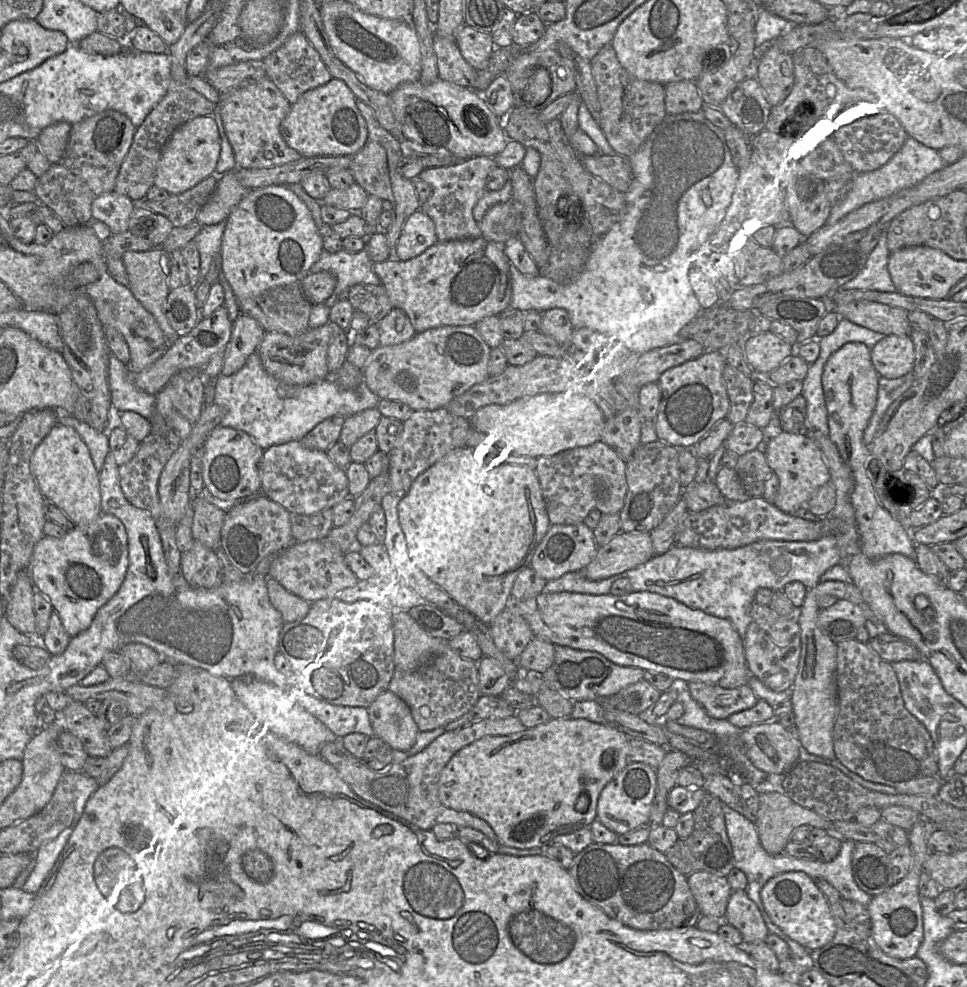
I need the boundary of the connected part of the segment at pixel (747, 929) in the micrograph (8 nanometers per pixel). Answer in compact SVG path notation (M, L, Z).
M744 890L732 892L724 921L740 931L746 945L765 942L769 933L760 910Z

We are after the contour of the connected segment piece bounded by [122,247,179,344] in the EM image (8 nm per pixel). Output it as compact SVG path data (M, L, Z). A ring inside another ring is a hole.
M161 247L144 252L128 251L122 258L129 278L128 288L144 308L154 316L166 338L172 344L179 336L166 316L166 300L170 292L170 259L171 254Z

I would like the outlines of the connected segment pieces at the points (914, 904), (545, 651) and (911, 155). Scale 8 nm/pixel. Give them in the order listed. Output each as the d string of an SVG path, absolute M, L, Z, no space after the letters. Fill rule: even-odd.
M921 819L908 831L908 843L912 854L908 874L882 894L872 897L867 907L870 915L872 936L876 945L885 954L898 959L908 959L916 956L923 941L923 913L918 883L920 874L923 871L924 861L929 855L927 839L933 829L935 828L932 822Z
M534 636L520 654L517 664L525 673L543 673L553 664L554 656L555 645Z
M907 136L901 148L890 160L878 169L856 173L851 180L851 188L845 198L831 206L826 224L834 224L848 213L860 208L866 203L887 198L904 189L908 189L920 183L930 174L947 166L938 154L938 151L925 146L916 139Z

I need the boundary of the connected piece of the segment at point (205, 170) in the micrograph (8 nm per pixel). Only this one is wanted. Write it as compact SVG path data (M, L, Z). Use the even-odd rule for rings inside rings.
M212 115L196 117L179 126L170 136L157 164L154 186L181 194L200 183L215 169L220 156L220 136Z

